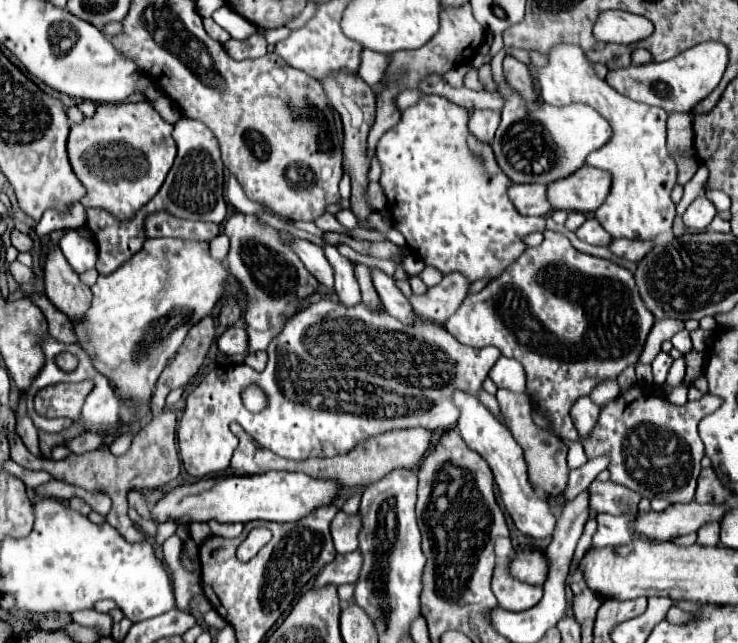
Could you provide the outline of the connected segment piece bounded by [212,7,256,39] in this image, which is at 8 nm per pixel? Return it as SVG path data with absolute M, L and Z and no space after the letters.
M230 7L218 9L218 11L212 15L212 19L214 19L220 27L224 27L228 33L232 33L234 39L246 39L246 37L250 37L250 35L256 33L256 27L254 27L250 21L246 21L244 17L240 17L238 13L234 13Z

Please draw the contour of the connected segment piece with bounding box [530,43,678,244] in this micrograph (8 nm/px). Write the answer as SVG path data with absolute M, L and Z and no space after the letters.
M558 43L544 57L546 65L530 65L538 97L550 105L568 105L570 101L588 103L612 127L614 137L602 149L598 149L598 153L590 153L590 159L586 159L588 165L606 169L614 177L610 197L596 209L596 219L600 221L600 225L612 237L653 241L656 244L675 239L672 223L676 211L670 193L678 185L678 169L676 161L666 149L668 113L664 109L648 107L622 97L594 73L592 63L586 59L584 51L578 45Z

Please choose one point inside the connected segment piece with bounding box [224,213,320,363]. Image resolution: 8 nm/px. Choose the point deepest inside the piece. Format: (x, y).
(275, 282)

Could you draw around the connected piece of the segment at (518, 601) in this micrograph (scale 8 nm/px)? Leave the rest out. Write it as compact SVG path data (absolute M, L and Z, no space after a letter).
M500 561L494 569L492 591L498 605L508 611L526 611L542 599L542 587L518 581L510 573L510 561Z

